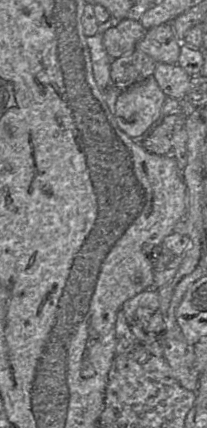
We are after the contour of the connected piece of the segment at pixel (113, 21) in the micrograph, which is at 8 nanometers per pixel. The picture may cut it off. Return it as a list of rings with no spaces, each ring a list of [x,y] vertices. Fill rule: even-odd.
[[[110,16],[109,20],[103,24],[98,24],[97,34],[86,37],[86,43],[90,51],[93,67],[93,76],[100,91],[104,91],[112,84],[110,77],[111,58],[108,56],[103,43],[103,34],[112,27],[119,24],[119,20]]]

